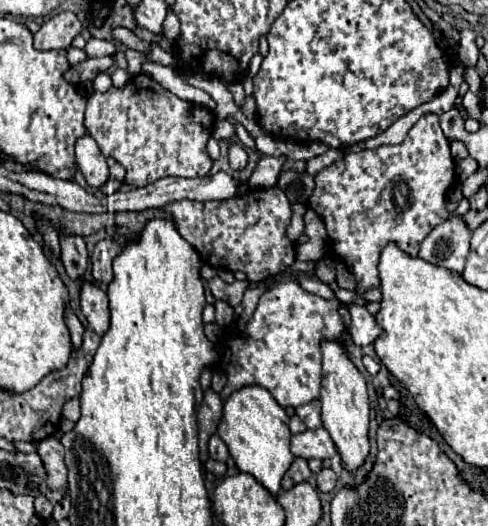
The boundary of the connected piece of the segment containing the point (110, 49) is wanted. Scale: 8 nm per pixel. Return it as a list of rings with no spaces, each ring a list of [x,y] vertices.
[[[90,38],[84,52],[90,56],[90,58],[96,58],[96,56],[112,56],[118,52],[116,44],[114,42],[108,42],[108,40],[98,40],[98,38]]]

